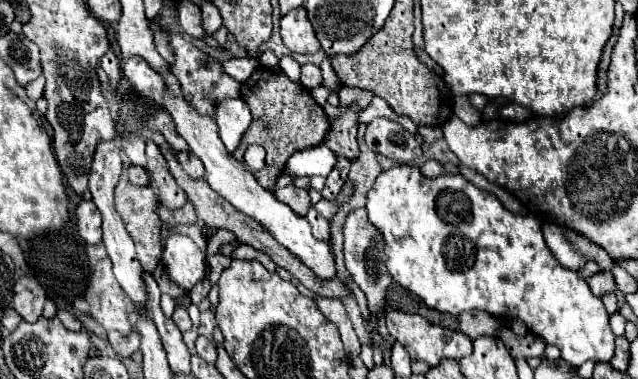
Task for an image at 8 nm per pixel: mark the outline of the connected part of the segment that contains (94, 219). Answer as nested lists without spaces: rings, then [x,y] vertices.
[[[80,200],[76,206],[76,226],[86,244],[100,244],[102,242],[102,228],[100,228],[100,212],[92,200]]]

